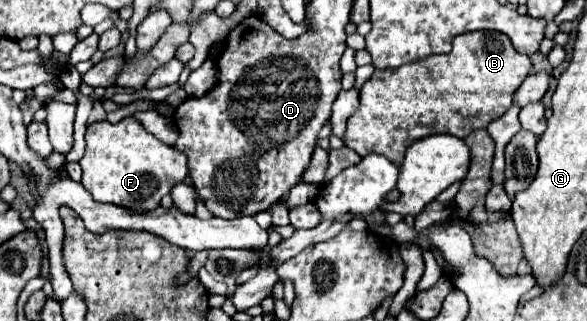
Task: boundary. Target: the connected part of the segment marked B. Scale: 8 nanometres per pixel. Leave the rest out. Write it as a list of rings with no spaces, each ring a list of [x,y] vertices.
[[[475,31],[463,33],[453,39],[453,51],[449,55],[429,55],[415,63],[401,65],[397,69],[373,71],[371,79],[361,87],[359,109],[349,117],[345,131],[345,145],[357,151],[361,157],[369,153],[379,153],[391,163],[401,165],[405,149],[431,133],[449,133],[465,139],[471,131],[485,129],[491,121],[499,119],[511,107],[511,95],[529,75],[531,59],[517,53],[507,35],[499,31]]]

